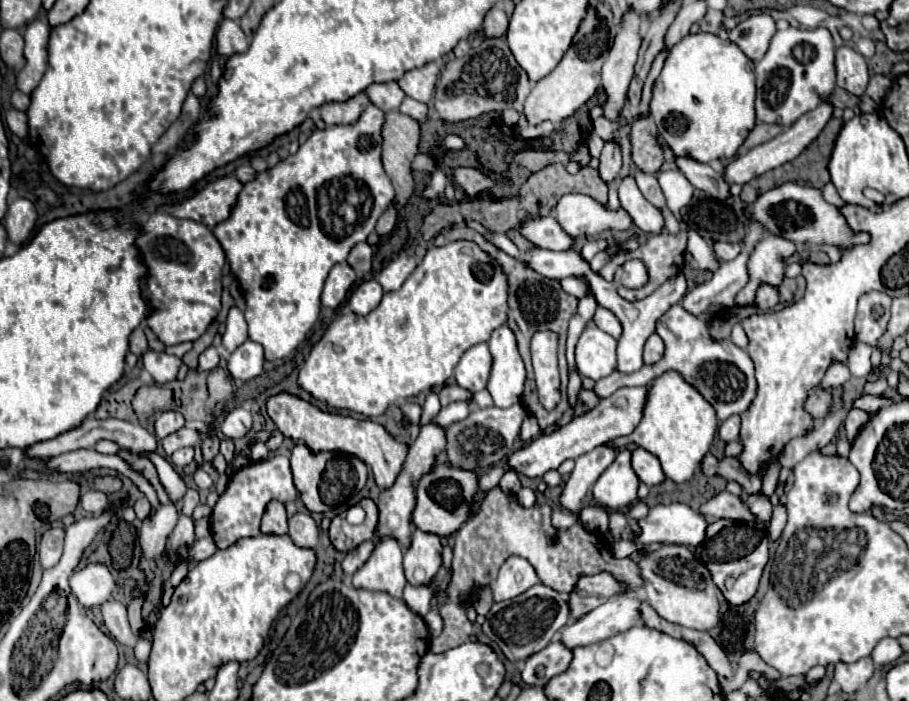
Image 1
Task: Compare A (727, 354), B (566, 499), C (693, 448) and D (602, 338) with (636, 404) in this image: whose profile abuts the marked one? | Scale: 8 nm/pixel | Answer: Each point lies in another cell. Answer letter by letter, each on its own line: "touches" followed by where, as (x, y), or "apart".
A: touches (623, 386)
B: touches (590, 450)
C: touches (638, 423)
D: apart

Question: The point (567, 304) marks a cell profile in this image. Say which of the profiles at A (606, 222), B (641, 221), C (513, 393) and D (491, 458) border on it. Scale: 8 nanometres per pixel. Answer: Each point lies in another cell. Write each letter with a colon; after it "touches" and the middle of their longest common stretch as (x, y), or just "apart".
A: apart
B: apart
C: touches (521, 358)
D: touches (523, 407)

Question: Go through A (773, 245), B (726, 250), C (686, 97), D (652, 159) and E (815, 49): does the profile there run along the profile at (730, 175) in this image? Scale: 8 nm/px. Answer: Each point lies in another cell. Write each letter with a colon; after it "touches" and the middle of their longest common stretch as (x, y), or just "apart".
A: apart
B: apart
C: touches (731, 158)
D: apart
E: touches (804, 113)

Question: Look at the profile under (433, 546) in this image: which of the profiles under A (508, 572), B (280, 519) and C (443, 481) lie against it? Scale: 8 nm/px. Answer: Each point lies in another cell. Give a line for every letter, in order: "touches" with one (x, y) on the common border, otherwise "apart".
A: apart
B: apart
C: touches (428, 531)

